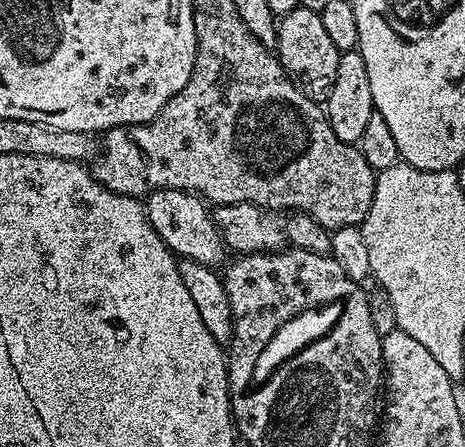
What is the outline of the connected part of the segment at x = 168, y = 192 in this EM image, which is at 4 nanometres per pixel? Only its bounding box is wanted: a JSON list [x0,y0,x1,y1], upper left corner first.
[144,189,224,267]

